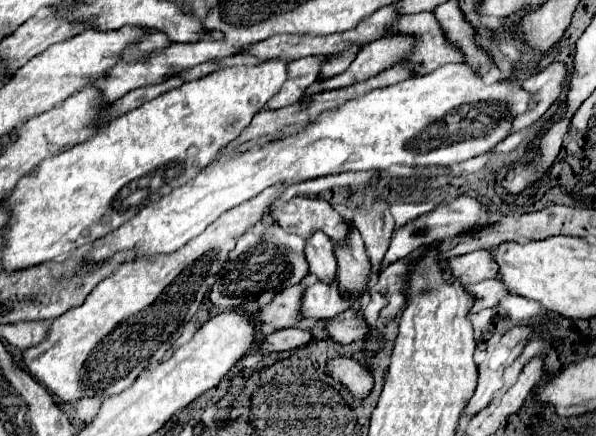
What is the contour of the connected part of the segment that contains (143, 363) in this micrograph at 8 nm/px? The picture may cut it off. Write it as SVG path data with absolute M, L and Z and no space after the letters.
M276 183L264 189L260 195L252 197L250 201L220 215L202 235L198 235L196 239L192 239L192 243L186 243L174 253L140 257L120 265L116 273L100 281L88 293L82 305L72 307L64 315L54 319L46 341L24 351L24 363L30 375L38 383L46 385L52 393L56 393L62 401L68 401L68 403L74 403L76 399L82 399L82 397L90 397L94 393L114 395L128 389L136 381L136 377L146 367L160 361L164 353L170 349L170 345L182 335L184 325L198 311L200 303L206 299L206 293L208 293L206 277L214 269L220 269L224 265L224 261L228 259L228 253L236 245L236 239L242 237L248 229L252 229L262 219L262 215L268 213L272 201L286 189L288 189L286 183Z

